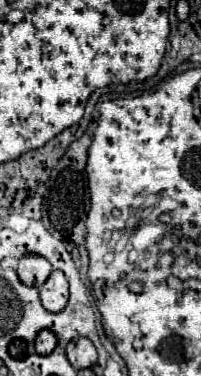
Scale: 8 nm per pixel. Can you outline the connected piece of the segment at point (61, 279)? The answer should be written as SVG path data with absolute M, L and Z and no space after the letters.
M51 271L49 279L39 287L39 295L47 311L51 313L61 311L67 305L67 297L69 297L69 283L63 271Z

